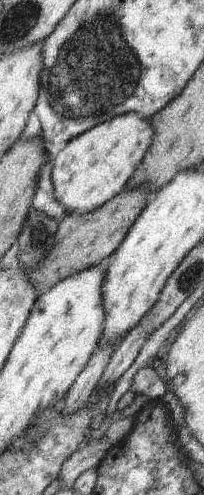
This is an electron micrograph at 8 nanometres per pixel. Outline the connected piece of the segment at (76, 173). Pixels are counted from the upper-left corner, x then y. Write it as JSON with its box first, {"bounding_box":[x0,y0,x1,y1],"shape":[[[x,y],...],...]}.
{"bounding_box":[52,114,154,215],"shape":[[[124,114],[102,122],[66,143],[56,154],[52,168],[56,200],[66,214],[85,215],[94,212],[125,189],[134,171],[144,160],[144,154],[154,138],[149,120],[138,114]]]}

